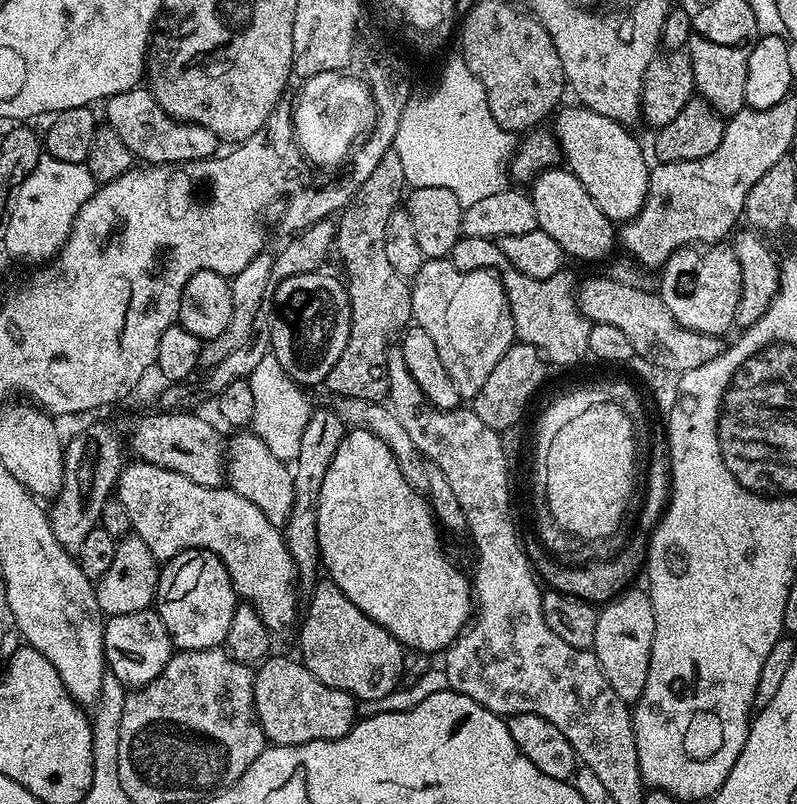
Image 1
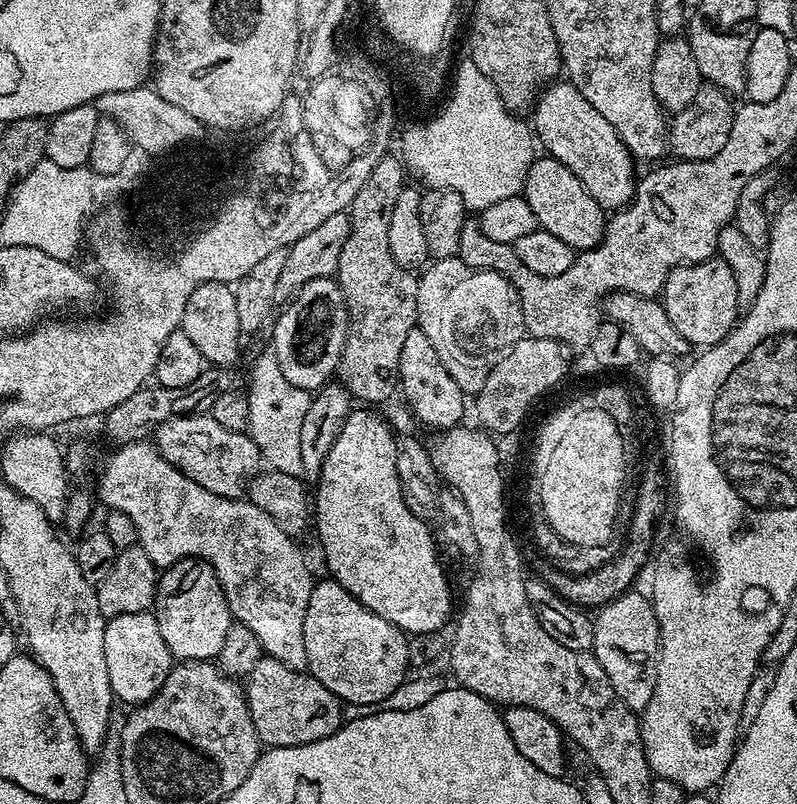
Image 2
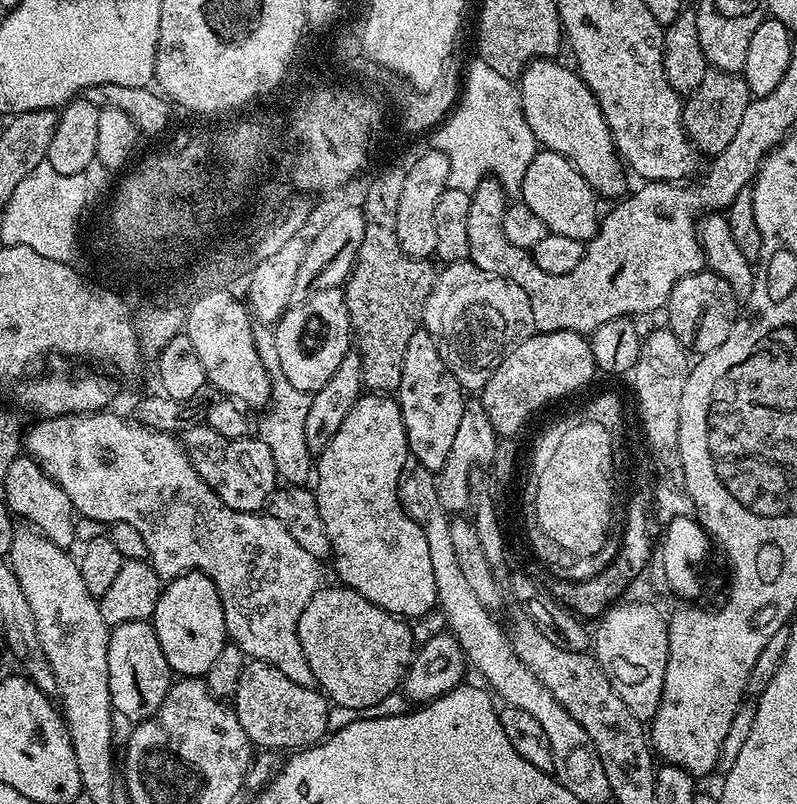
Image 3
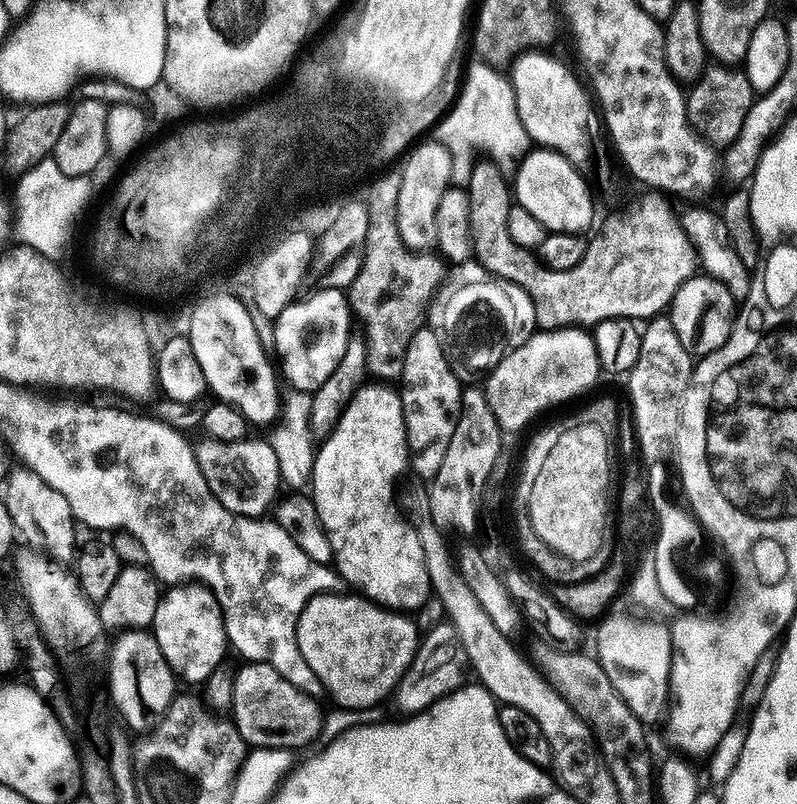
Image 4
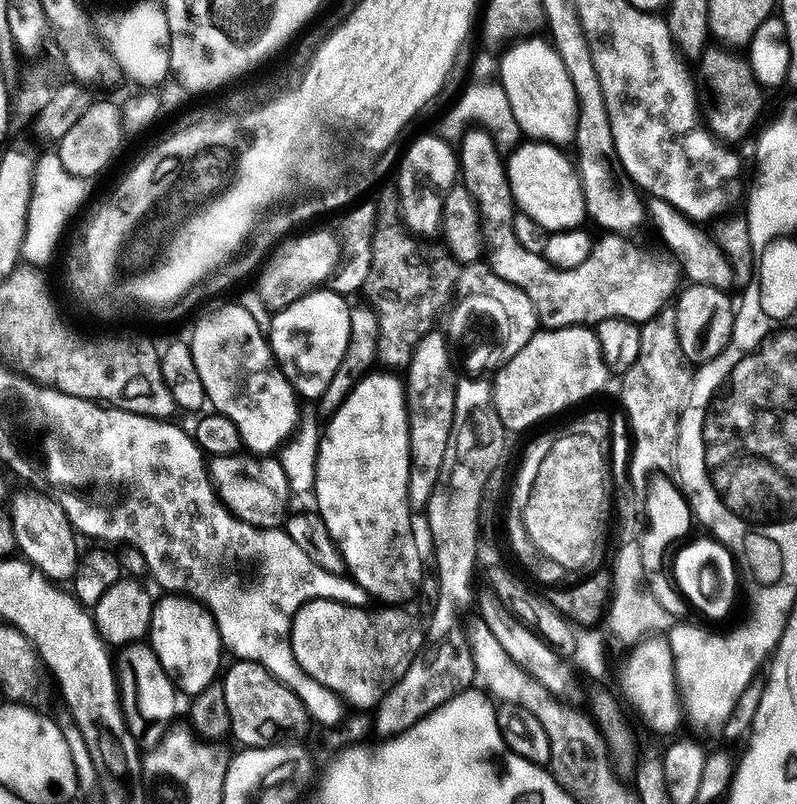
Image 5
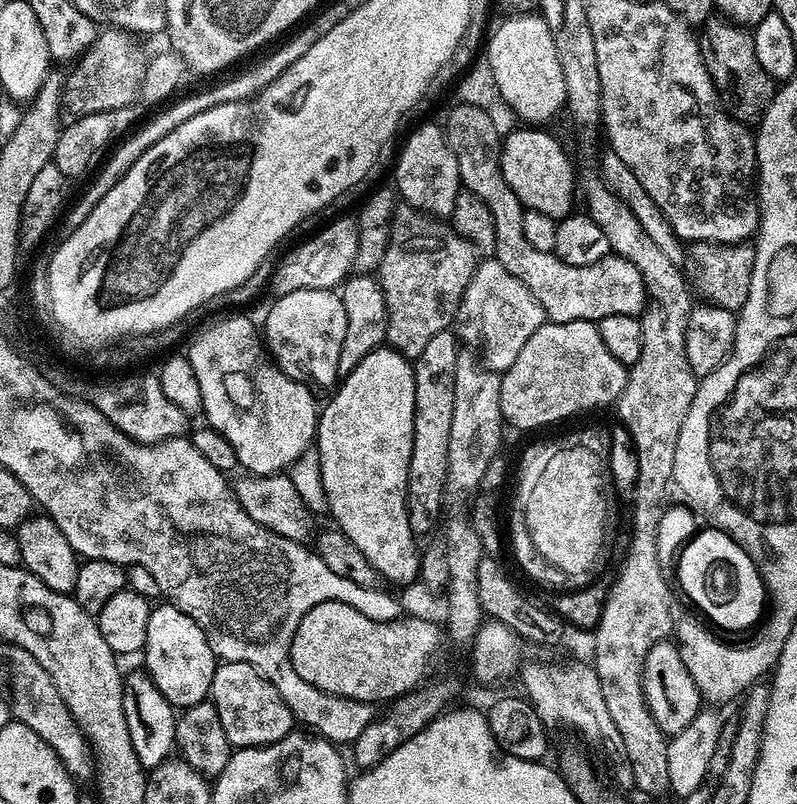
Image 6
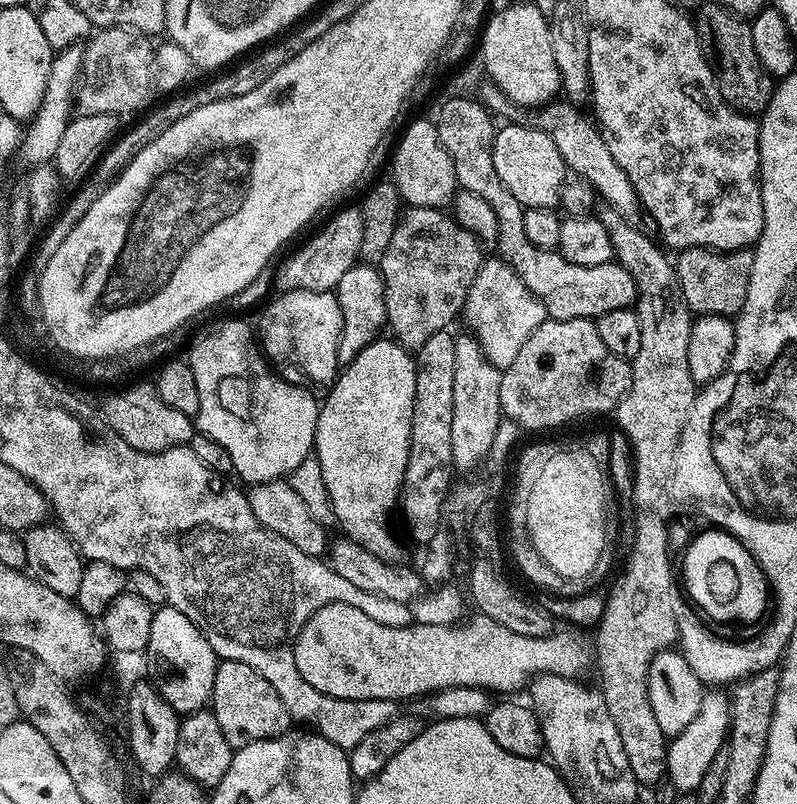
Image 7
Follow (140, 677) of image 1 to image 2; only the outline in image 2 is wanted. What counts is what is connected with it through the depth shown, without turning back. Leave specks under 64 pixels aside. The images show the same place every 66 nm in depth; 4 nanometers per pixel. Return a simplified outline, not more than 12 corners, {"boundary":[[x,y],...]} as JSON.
{"boundary":[[151,611],[111,617],[107,673],[127,706],[154,698],[174,658]]}

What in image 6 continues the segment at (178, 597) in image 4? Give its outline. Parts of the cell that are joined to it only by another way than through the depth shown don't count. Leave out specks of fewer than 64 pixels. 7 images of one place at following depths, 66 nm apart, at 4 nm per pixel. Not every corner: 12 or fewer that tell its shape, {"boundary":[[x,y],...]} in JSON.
{"boundary":[[171,602],[146,622],[143,667],[173,708],[209,699],[218,657]]}

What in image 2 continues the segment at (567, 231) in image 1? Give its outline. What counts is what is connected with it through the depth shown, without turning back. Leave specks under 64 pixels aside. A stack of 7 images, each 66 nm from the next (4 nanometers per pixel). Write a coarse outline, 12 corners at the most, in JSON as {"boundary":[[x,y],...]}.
{"boundary":[[533,159],[522,193],[543,231],[572,248],[605,213],[569,168]]}

